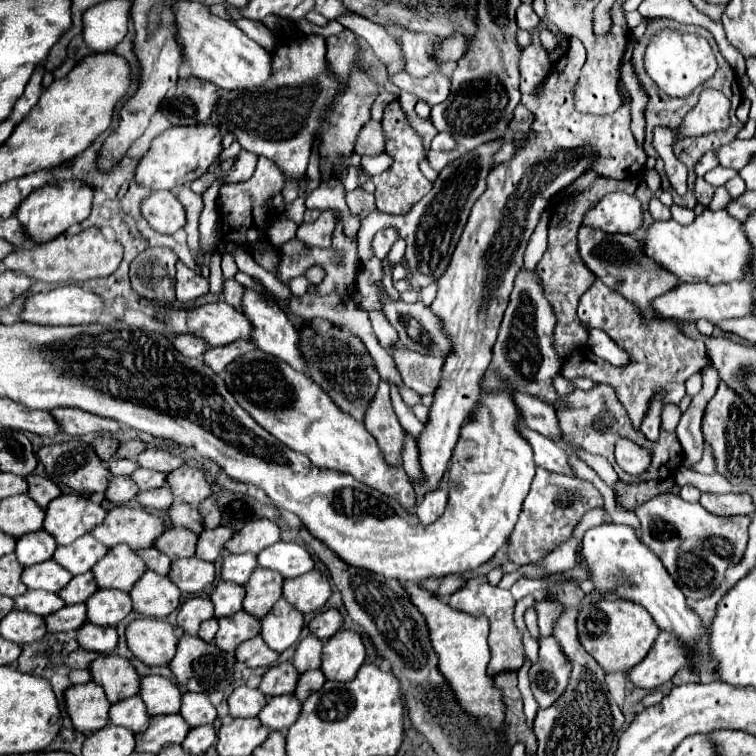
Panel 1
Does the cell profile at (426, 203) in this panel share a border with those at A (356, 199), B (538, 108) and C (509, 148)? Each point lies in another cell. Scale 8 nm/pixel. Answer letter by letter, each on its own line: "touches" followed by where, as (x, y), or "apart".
A: touches (369, 213)
B: touches (465, 224)
C: touches (497, 152)

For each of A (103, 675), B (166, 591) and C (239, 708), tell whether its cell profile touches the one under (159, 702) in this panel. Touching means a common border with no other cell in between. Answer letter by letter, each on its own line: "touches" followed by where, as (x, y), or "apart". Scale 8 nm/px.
A: touches (140, 685)
B: apart
C: apart

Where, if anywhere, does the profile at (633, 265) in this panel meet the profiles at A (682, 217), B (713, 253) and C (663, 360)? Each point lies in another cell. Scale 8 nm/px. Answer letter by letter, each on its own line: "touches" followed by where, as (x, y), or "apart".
A: apart
B: touches (655, 263)
C: touches (626, 298)

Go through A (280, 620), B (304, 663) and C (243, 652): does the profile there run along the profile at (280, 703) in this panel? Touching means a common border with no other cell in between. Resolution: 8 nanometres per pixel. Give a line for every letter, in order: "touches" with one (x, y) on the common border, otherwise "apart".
A: apart
B: apart
C: apart

